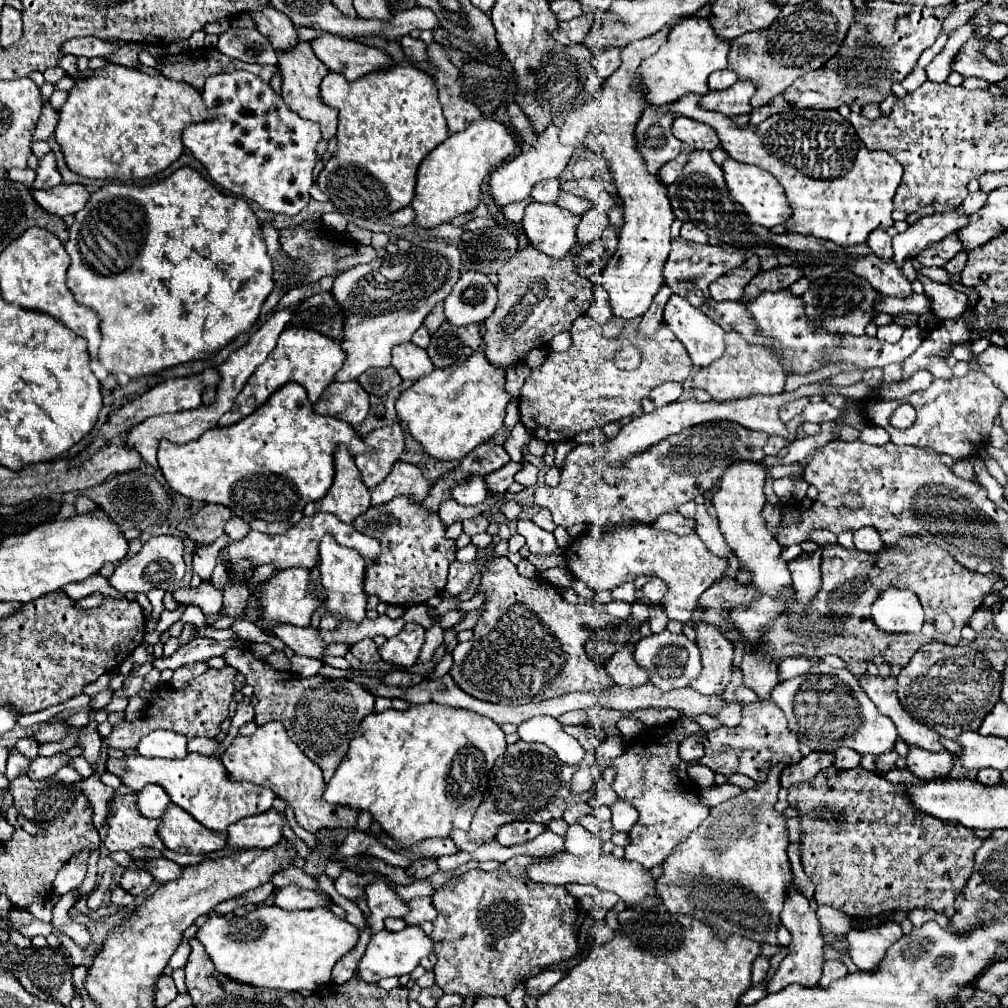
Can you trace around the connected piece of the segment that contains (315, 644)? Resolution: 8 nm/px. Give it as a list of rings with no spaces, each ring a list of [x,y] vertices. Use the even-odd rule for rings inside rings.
[[[279,624],[273,628],[297,656],[307,656],[307,658],[317,658],[323,662],[325,658],[325,648],[327,644],[321,640],[319,630],[307,626],[307,628],[295,628],[291,624]]]

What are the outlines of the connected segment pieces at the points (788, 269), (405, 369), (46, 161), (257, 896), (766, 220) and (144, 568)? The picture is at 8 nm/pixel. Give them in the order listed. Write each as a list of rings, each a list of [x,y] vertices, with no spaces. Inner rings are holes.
[[[777,266],[773,270],[759,272],[745,288],[743,300],[751,300],[751,296],[757,296],[759,292],[779,292],[783,288],[789,288],[793,282],[797,282],[803,276],[801,268],[795,266]]]
[[[405,342],[393,348],[391,366],[399,372],[403,380],[419,380],[433,370],[433,364],[427,352],[411,342]]]
[[[53,152],[45,154],[41,160],[39,160],[39,168],[37,168],[37,178],[33,182],[33,188],[53,188],[61,184],[61,174],[55,166],[55,156]]]
[[[271,882],[261,884],[259,888],[255,888],[255,890],[251,890],[251,892],[245,892],[245,894],[241,894],[241,896],[237,896],[237,898],[231,898],[231,900],[219,904],[219,906],[215,908],[215,912],[217,912],[217,914],[225,914],[225,912],[229,912],[229,910],[233,910],[233,908],[239,908],[239,906],[261,904],[261,902],[269,900],[269,896],[273,894],[273,890],[275,890],[275,886],[273,886]],[[223,910],[225,910],[225,912],[223,912]]]
[[[727,158],[721,164],[721,168],[723,168],[725,182],[727,182],[731,196],[735,198],[735,202],[739,202],[743,206],[751,224],[757,224],[757,226],[763,226],[763,228],[773,228],[777,224],[783,224],[791,216],[789,206],[787,206],[785,196],[783,196],[783,190],[779,190],[775,176],[771,176],[767,170],[763,170],[755,164],[735,162],[733,158]]]
[[[155,536],[143,544],[143,548],[129,560],[121,562],[115,572],[107,578],[107,582],[121,594],[139,594],[151,588],[165,590],[165,578],[171,582],[179,582],[185,576],[185,562],[183,562],[183,542],[175,536]]]

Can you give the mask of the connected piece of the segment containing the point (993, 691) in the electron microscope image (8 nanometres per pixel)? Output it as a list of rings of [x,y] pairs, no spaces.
[[[941,642],[923,644],[911,662],[897,676],[901,706],[921,724],[945,738],[965,730],[977,730],[1001,694],[1001,674],[983,654],[971,646],[947,646]]]

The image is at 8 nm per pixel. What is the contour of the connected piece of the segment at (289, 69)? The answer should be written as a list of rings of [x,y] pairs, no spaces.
[[[299,42],[289,52],[277,52],[277,56],[279,56],[279,66],[281,66],[281,76],[283,76],[281,96],[283,96],[285,104],[291,110],[295,110],[299,116],[313,120],[313,122],[319,122],[321,138],[331,140],[337,132],[337,110],[323,104],[323,100],[319,98],[319,84],[321,84],[323,76],[329,72],[327,66],[313,54],[309,42]]]

